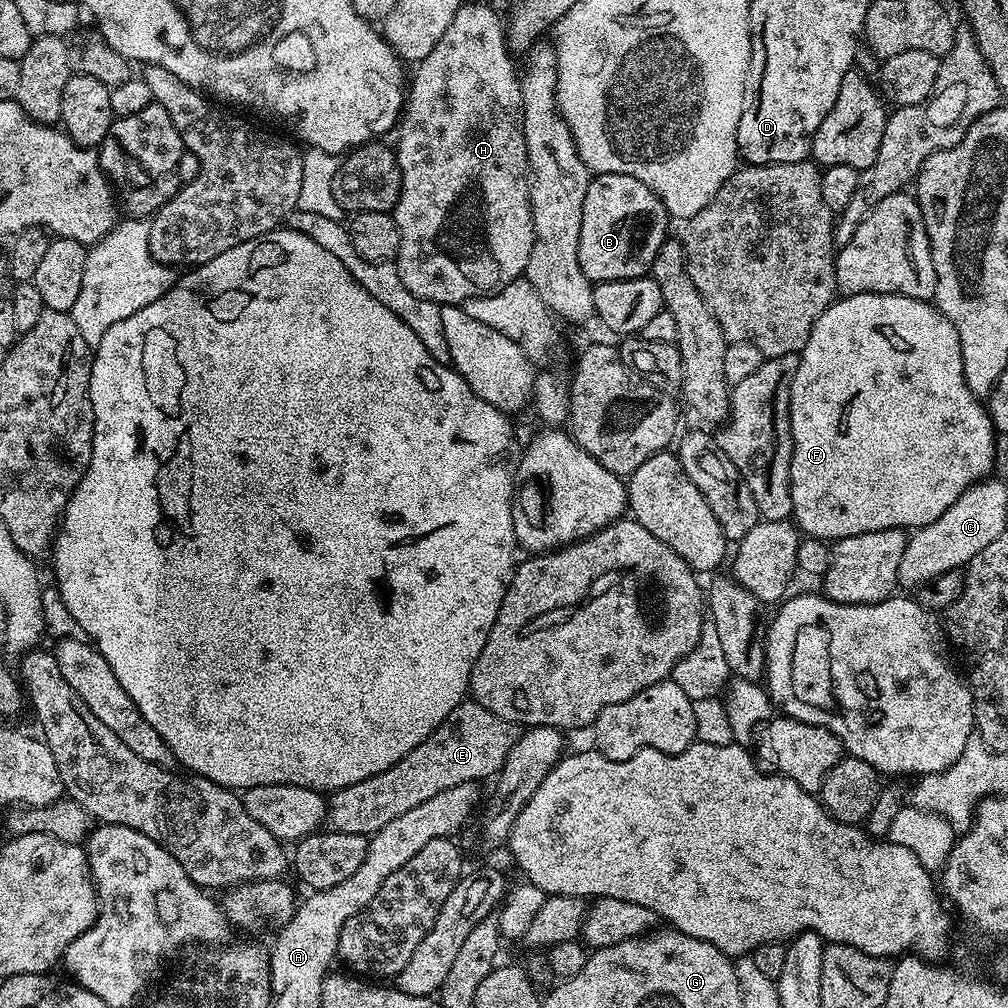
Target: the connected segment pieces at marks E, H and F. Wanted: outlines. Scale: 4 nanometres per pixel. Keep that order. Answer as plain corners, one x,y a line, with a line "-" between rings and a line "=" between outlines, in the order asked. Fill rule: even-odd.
465,698
436,729
406,758
394,762
390,770
382,770
374,778
366,778
362,782
354,782
354,786
339,788
327,797
328,815
326,828
329,832
342,834
362,834
369,838
386,822
394,822
406,810
414,810
414,806
422,806
426,798
434,798
434,794
442,794
442,790
450,790
450,786
458,786
462,782
484,782
484,779
495,777
506,762
506,754
518,742
521,729
506,718
498,718
498,714
490,714
475,700
=
461,3
454,22
450,22
446,34
438,38
438,46
426,54
415,65
416,77
411,77
406,88
406,107
398,124
400,141
394,144
396,161
400,167
402,186
400,197
394,209
394,217
400,231
400,248
397,250
394,263
402,278
402,286
418,298
426,298
439,304
463,305
465,300
479,296
491,296
502,290
512,280
519,280
527,273
530,262
530,250
534,246
534,222
528,205
528,159
526,158
526,138
524,137
524,107
518,79
518,64
513,53
508,51
506,43
506,24
488,4
=
892,292
854,294
837,299
814,322
814,330
806,346
798,354
798,374
790,386
790,418
792,419
792,461
790,462
790,494
792,516
797,528
804,536
839,538
866,534
874,530
898,528
915,530
942,518
962,493
985,478
991,477
992,463
996,460
996,439
992,418
982,403
966,386
962,370
962,346
958,342
958,330
938,311
935,303
895,296

